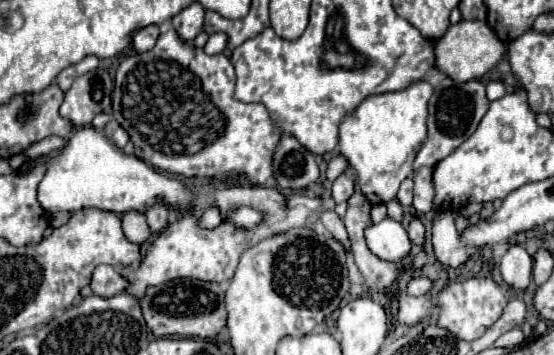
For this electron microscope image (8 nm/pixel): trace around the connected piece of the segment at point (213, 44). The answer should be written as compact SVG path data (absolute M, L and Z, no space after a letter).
M211 34L203 50L207 54L219 54L219 52L225 50L225 44L227 44L227 36L225 34Z

